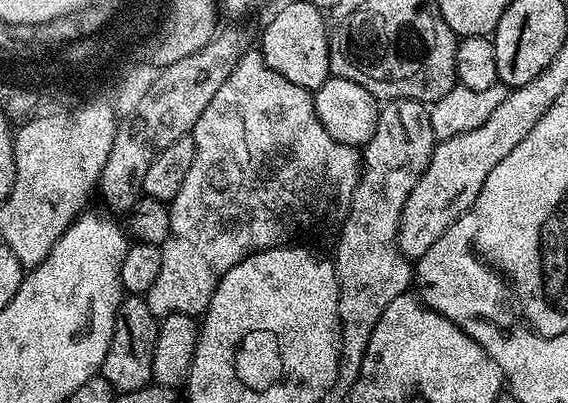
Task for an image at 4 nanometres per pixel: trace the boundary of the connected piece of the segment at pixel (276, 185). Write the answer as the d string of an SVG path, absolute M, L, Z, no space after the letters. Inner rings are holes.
M259 50L243 53L233 74L225 78L225 86L201 110L193 135L193 166L189 166L181 194L169 204L169 238L161 245L161 274L145 297L156 318L174 312L202 317L213 298L213 290L217 290L221 278L237 262L254 252L282 245L290 228L307 232L318 224L342 222L359 181L360 153L331 137L317 118L314 95L274 72Z

